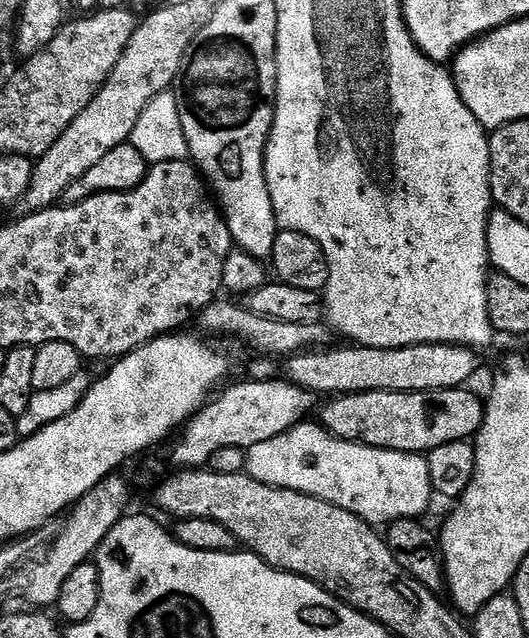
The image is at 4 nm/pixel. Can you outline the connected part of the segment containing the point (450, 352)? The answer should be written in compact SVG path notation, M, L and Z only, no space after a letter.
M366 345L333 349L318 347L312 351L295 353L288 358L288 380L308 389L314 395L344 395L347 393L366 393L367 391L391 391L392 393L418 393L419 391L439 391L440 389L459 389L470 384L469 380L477 373L478 354L468 345L412 345L398 349L369 349Z

